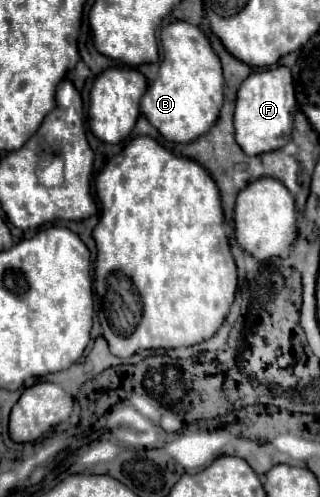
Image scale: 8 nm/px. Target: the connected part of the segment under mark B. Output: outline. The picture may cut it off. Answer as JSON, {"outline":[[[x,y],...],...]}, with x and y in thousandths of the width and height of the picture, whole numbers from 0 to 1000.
{"outline":[[[584,42],[528,46],[497,78],[509,91],[509,123],[491,159],[438,203],[438,225],[522,284],[591,288],[647,268],[684,231],[697,211],[691,127],[634,62]]]}

